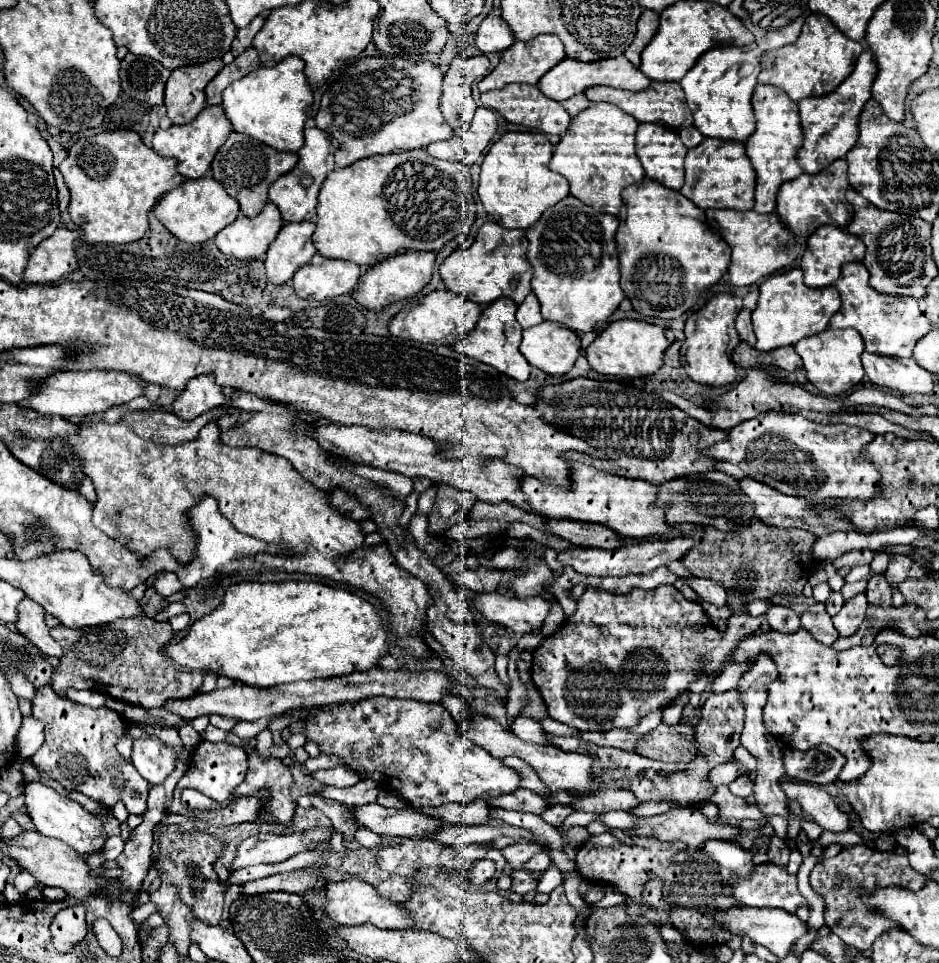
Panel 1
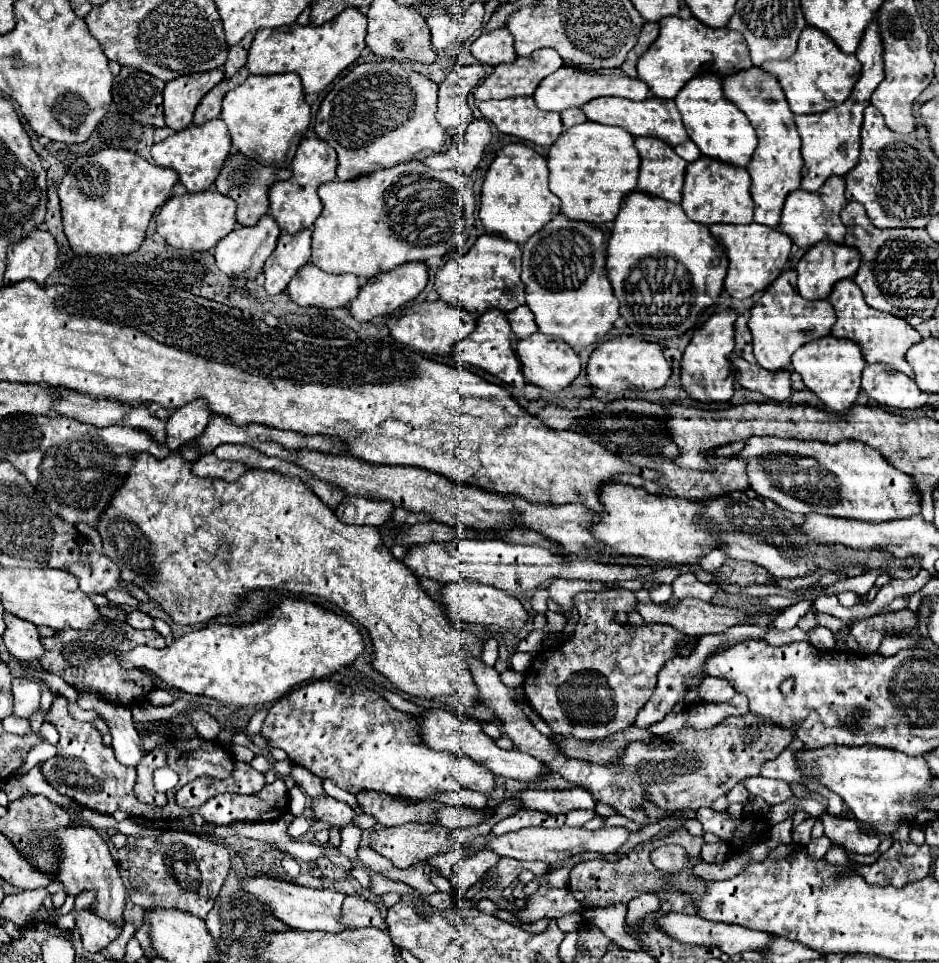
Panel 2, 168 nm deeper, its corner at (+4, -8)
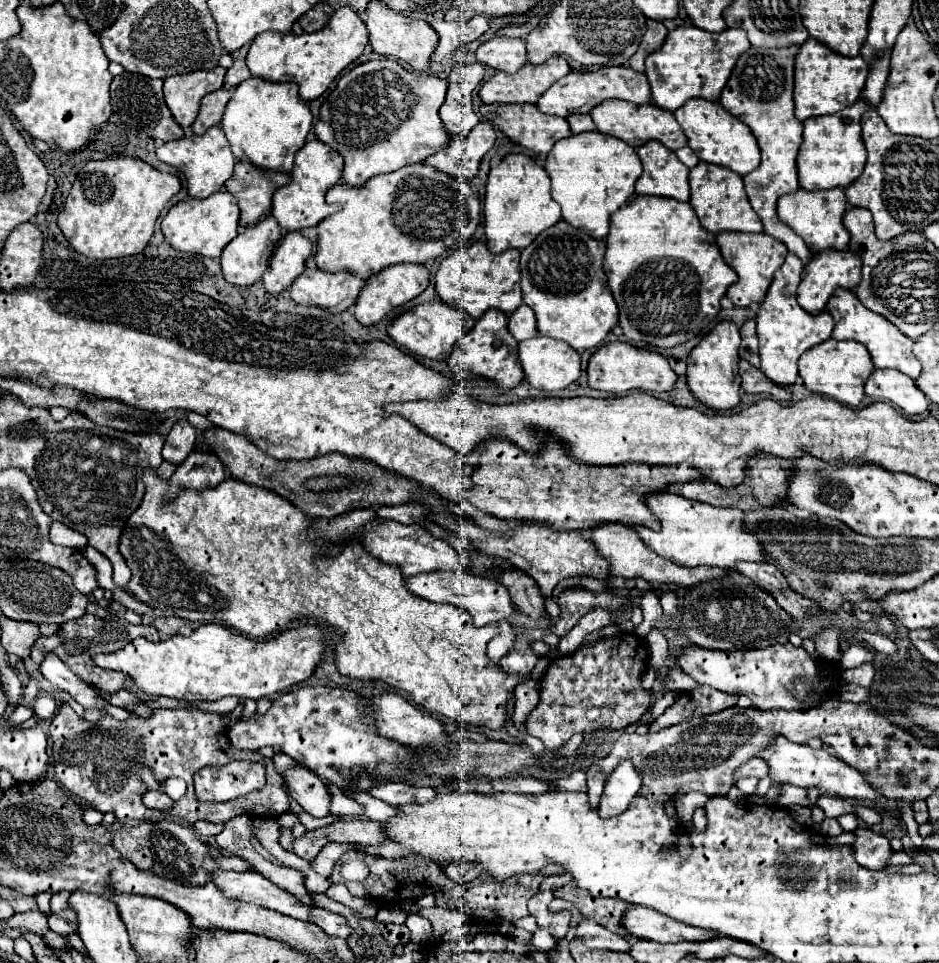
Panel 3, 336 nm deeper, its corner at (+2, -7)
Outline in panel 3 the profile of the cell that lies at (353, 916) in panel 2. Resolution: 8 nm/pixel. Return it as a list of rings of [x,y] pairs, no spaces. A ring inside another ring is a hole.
[[[314,908],[314,918],[310,918],[310,922],[314,922],[316,926],[320,926],[330,936],[348,938],[352,934],[352,928],[346,924],[346,920],[340,914],[328,912],[324,908]]]

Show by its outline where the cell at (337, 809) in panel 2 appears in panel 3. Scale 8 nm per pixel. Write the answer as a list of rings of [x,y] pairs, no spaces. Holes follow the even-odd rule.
[[[296,764],[284,772],[284,786],[288,794],[312,816],[324,818],[330,814],[330,794],[326,792],[326,784],[316,776],[310,774],[302,764]]]

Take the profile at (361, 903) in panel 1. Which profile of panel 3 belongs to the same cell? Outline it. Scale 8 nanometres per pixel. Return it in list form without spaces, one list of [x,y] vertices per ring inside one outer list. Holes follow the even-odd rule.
[[[216,870],[216,872],[210,872],[210,876],[212,876],[212,882],[218,886],[218,890],[222,890],[226,898],[252,902],[304,922],[310,920],[310,906],[304,906],[292,894],[278,888],[276,884],[266,880],[258,872]]]

